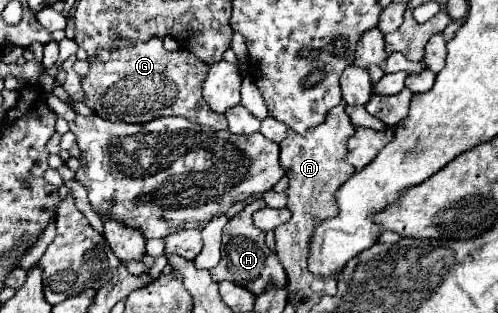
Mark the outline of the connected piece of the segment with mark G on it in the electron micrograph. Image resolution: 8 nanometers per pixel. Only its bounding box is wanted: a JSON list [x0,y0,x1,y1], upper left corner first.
[81,38,227,128]

